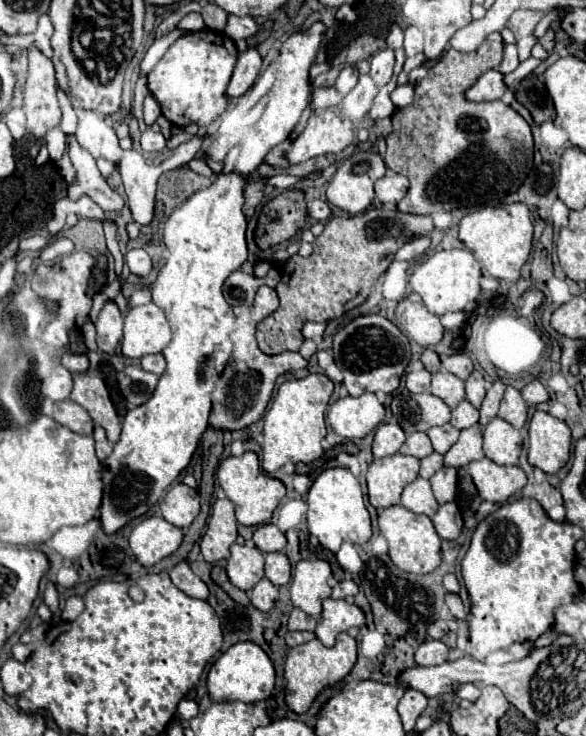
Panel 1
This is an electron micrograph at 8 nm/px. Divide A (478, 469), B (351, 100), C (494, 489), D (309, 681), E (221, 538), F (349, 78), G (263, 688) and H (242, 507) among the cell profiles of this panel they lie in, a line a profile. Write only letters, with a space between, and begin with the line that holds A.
A C
B
D
E
F
G
H

